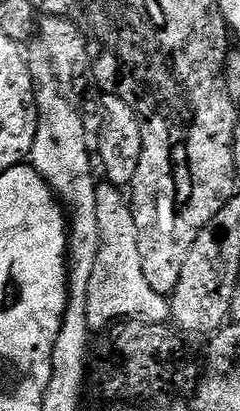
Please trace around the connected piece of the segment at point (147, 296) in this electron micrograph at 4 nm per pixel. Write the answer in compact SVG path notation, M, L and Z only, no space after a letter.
M102 182L98 184L96 190L96 226L100 226L100 250L96 254L96 266L92 270L92 278L88 282L88 302L86 303L86 313L88 314L88 326L92 330L98 330L98 328L106 328L113 320L117 322L125 321L127 318L132 320L147 320L153 324L164 324L170 320L170 302L169 299L160 294L156 294L156 290L152 290L152 286L148 286L148 278L144 278L144 262L140 258L140 238L138 237L138 231L136 230L136 218L134 217L134 211L130 208L129 199L124 195L121 187L115 186L109 182Z

